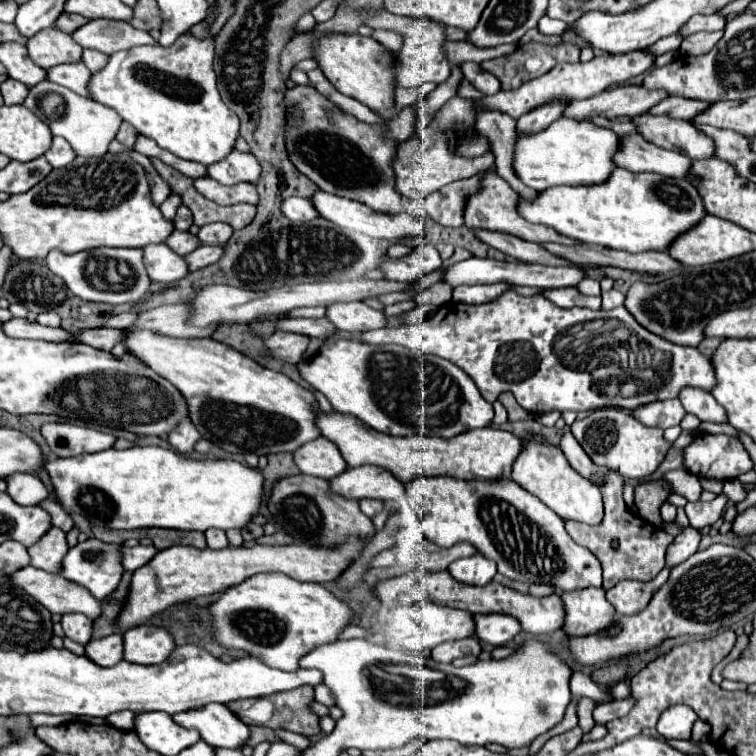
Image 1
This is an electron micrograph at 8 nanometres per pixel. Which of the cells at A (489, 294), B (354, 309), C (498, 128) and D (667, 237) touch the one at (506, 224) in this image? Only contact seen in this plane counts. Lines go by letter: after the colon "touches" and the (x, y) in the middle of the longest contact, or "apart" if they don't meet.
A: apart
B: apart
C: touches (507, 183)
D: touches (545, 225)

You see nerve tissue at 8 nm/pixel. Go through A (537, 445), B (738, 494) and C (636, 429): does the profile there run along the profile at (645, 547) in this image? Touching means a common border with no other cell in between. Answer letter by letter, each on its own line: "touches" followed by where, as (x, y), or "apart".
A: touches (588, 523)
B: apart
C: touches (616, 472)

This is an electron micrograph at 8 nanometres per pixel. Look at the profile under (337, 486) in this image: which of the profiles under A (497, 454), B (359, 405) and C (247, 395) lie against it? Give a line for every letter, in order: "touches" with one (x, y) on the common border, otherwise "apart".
A: touches (379, 467)
B: apart
C: apart

